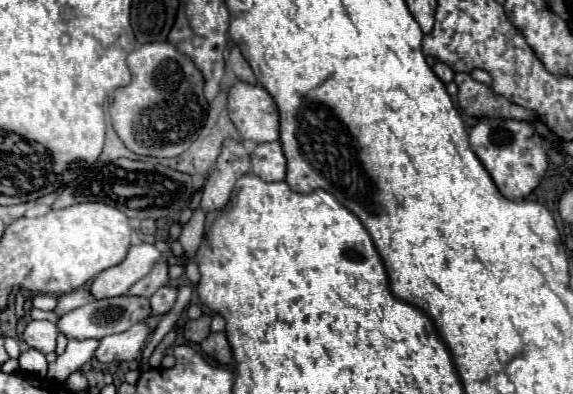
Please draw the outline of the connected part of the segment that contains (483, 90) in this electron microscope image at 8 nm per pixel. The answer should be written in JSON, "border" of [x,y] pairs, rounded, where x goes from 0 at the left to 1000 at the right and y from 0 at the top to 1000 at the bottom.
{"border":[[[796,185],[794,208],[801,218],[801,234],[798,234],[801,269],[818,294],[874,294],[874,299],[895,299],[895,305],[927,305],[937,294],[934,284],[899,269],[888,254],[860,239],[853,218],[825,203],[817,185]]]}

